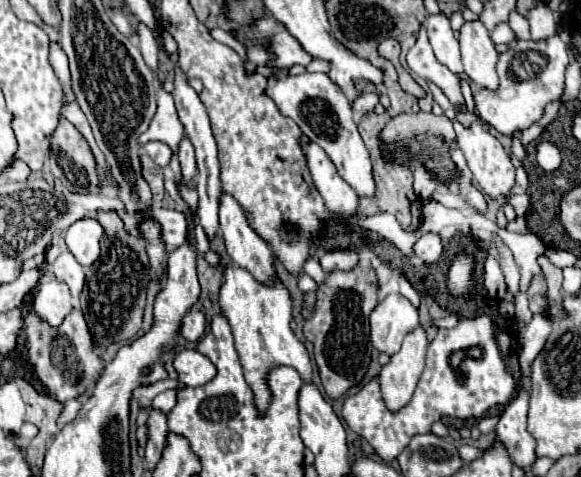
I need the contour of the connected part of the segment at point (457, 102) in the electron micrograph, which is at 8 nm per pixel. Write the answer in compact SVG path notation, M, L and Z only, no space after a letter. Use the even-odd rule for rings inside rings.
M424 27L420 29L420 33L416 37L418 37L416 45L406 55L408 67L422 79L438 85L444 91L444 95L450 99L450 103L456 107L456 111L466 113L466 103L464 103L464 97L460 91L460 77L450 73L444 65L440 65L436 61Z

